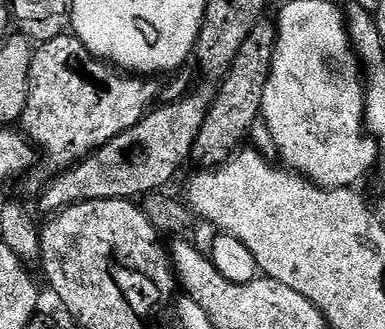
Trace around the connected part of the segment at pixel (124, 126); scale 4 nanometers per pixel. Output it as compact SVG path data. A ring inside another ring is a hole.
M75 35L56 37L36 46L31 63L27 107L19 122L20 128L39 150L40 156L41 153L45 156L47 168L52 171L71 169L78 161L84 161L94 149L123 135L123 131L135 127L145 118L159 97L159 85L153 81L156 80L118 71L101 58L94 57L92 51Z

